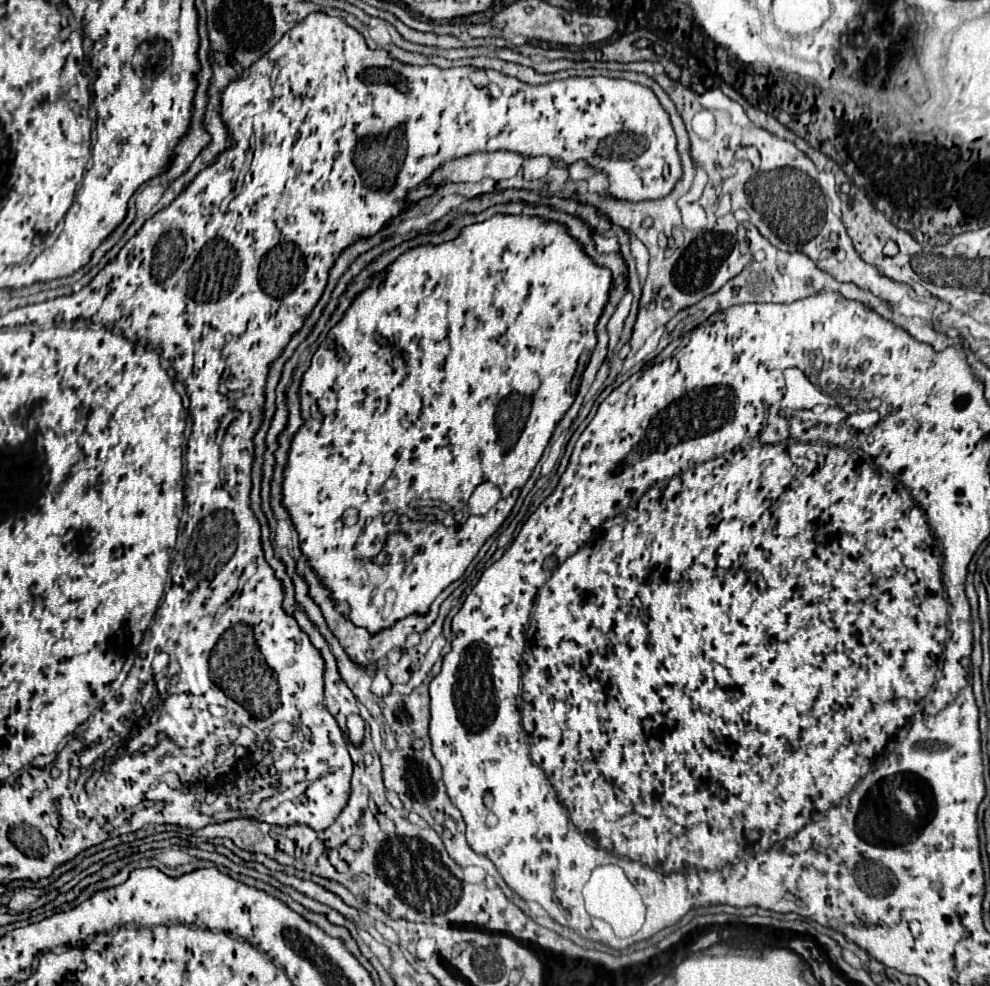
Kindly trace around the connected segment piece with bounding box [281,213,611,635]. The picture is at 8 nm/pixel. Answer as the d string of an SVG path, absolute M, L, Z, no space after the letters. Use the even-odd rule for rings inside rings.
M493 215L491 219L483 223L473 223L461 229L457 239L441 243L441 245L417 245L409 249L407 253L399 255L383 273L377 273L369 287L361 291L351 307L343 313L343 319L327 333L327 339L319 345L319 349L311 357L311 365L305 371L299 387L301 395L301 417L303 425L291 439L289 455L287 455L287 467L283 471L283 507L289 511L291 521L299 533L299 549L307 557L307 565L315 571L323 587L329 591L329 597L337 605L339 601L345 601L349 605L349 613L345 615L353 625L365 627L371 635L377 635L379 631L393 627L399 619L405 619L413 613L417 615L427 615L431 603L437 599L437 595L449 587L453 581L457 581L469 563L475 559L483 543L501 527L501 523L509 517L523 485L531 477L535 465L539 463L555 425L561 421L561 417L567 413L567 409L575 401L573 391L573 381L577 373L577 363L579 357L585 351L593 351L597 345L597 335L595 335L595 325L599 317L603 315L603 309L609 301L609 291L611 291L611 271L607 267L595 265L595 261L583 251L581 243L575 241L567 227L561 223L551 223L541 217L531 217L531 215ZM395 477L401 481L401 493L405 497L419 497L419 499L457 499L463 505L467 505L471 493L475 487L483 481L493 481L495 485L501 487L501 499L497 501L495 509L491 509L483 517L469 517L463 527L453 525L453 527L443 527L443 525L415 525L415 523L428 523L425 521L413 521L413 525L407 527L419 527L419 531L405 531L403 535L403 547L401 547L401 557L389 559L389 563L383 563L387 571L387 585L373 585L367 581L367 571L365 571L365 561L361 561L355 553L355 541L359 533L365 527L367 519L367 501L369 495L375 495L381 491L383 483ZM355 507L357 511L365 509L365 515L359 515L359 521L353 527L343 525L343 511Z

